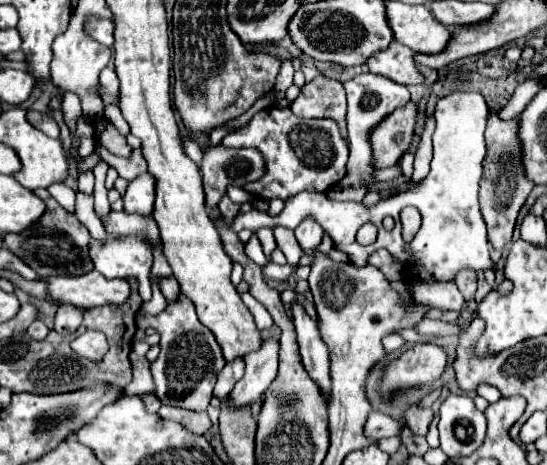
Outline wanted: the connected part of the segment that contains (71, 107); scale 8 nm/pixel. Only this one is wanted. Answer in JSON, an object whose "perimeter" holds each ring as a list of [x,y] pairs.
{"perimeter":[[[66,93],[63,95],[62,109],[70,134],[73,135],[76,129],[78,115],[82,115],[81,103],[78,96],[74,93]]]}

